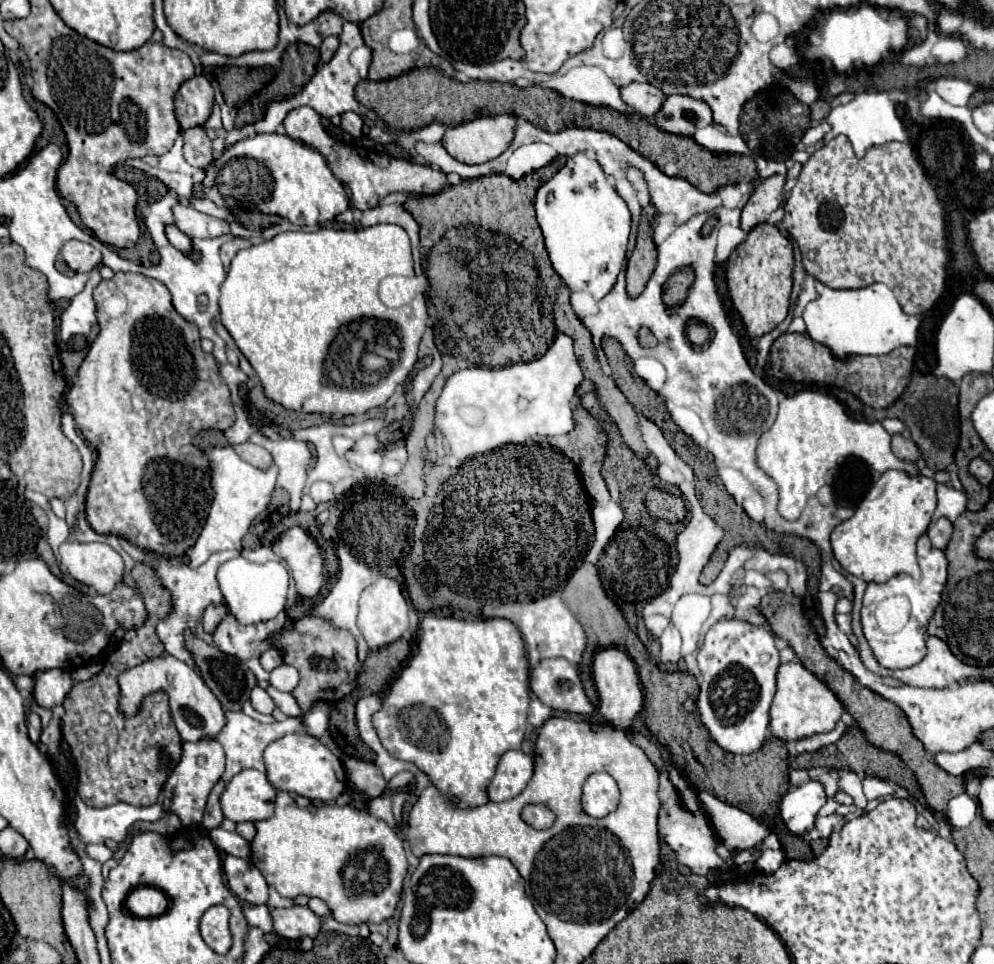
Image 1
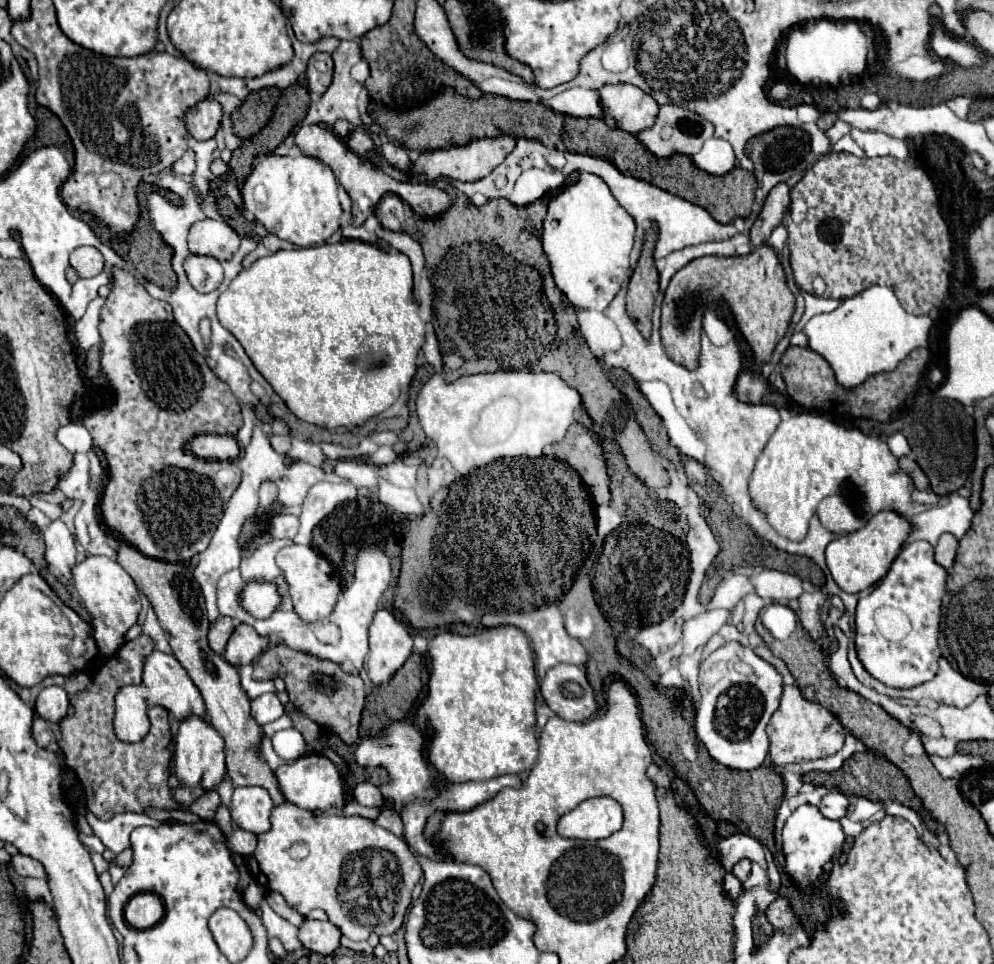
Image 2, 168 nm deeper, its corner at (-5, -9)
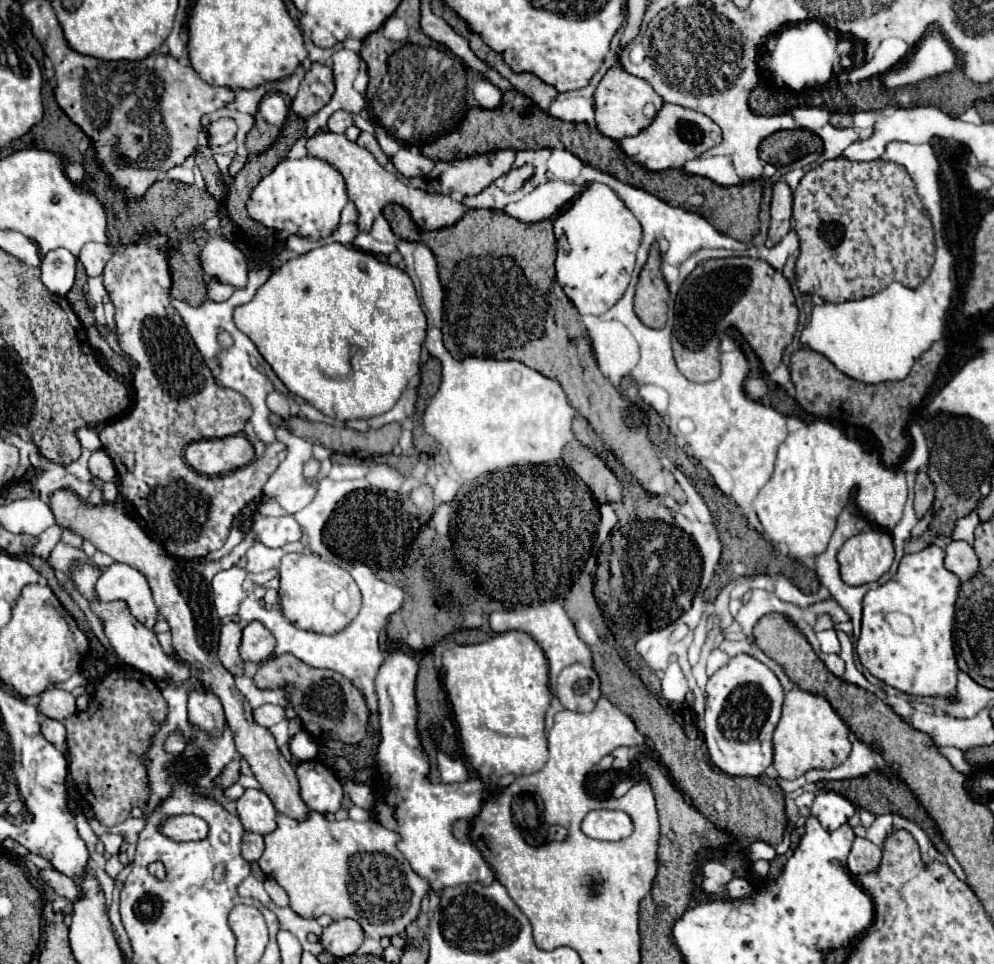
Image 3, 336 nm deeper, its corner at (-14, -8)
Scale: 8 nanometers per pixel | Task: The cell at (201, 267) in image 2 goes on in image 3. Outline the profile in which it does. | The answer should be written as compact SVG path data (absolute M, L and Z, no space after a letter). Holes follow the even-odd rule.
M208 278L206 282L208 282L208 298L210 298L212 302L226 302L226 298L230 298L230 294L234 292L232 286L220 284L220 282L214 280L214 278Z

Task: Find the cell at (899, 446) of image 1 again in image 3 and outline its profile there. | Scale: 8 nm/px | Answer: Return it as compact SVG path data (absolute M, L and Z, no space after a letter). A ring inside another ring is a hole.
M920 470L916 474L916 486L914 486L914 510L918 520L932 508L932 502L934 502L934 486L928 480L928 474Z

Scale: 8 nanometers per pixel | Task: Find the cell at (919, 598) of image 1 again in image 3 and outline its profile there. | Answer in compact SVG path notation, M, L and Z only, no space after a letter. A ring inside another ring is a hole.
M960 540L950 542L946 546L946 568L944 550L928 546L922 552L906 554L894 580L864 596L862 634L856 644L858 658L872 676L904 694L954 698L958 666L952 646L952 626L960 580L968 582L978 574L974 548Z

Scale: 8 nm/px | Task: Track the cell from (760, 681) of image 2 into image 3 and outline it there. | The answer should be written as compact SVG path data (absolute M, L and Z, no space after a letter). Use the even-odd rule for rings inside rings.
M748 654L734 656L706 684L704 740L710 760L730 776L760 776L772 764L772 732L782 702L784 690L768 666Z

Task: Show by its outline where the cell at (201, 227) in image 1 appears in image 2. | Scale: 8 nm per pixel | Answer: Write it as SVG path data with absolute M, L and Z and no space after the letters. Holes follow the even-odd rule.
M203 219L189 229L189 251L193 255L213 255L221 261L229 259L237 247L239 235L225 221Z

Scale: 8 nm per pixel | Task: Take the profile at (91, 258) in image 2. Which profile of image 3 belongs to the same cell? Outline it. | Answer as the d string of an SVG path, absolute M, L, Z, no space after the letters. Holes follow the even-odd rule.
M88 242L86 246L82 246L78 260L84 264L88 276L102 276L104 266L112 258L112 254L114 254L114 250L110 250L108 244Z

